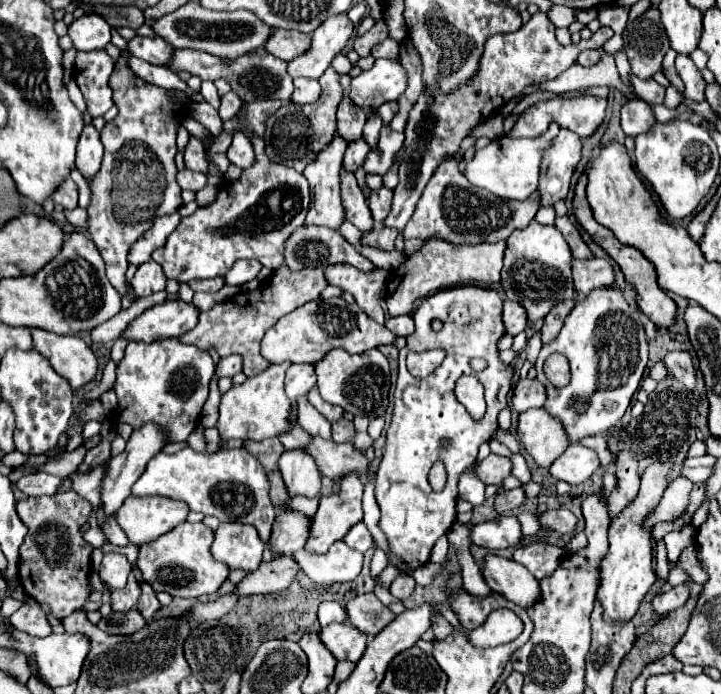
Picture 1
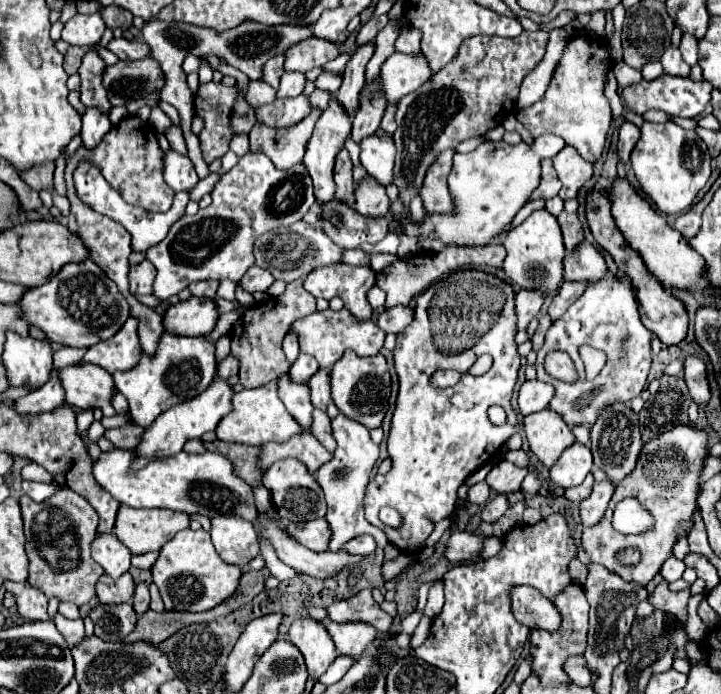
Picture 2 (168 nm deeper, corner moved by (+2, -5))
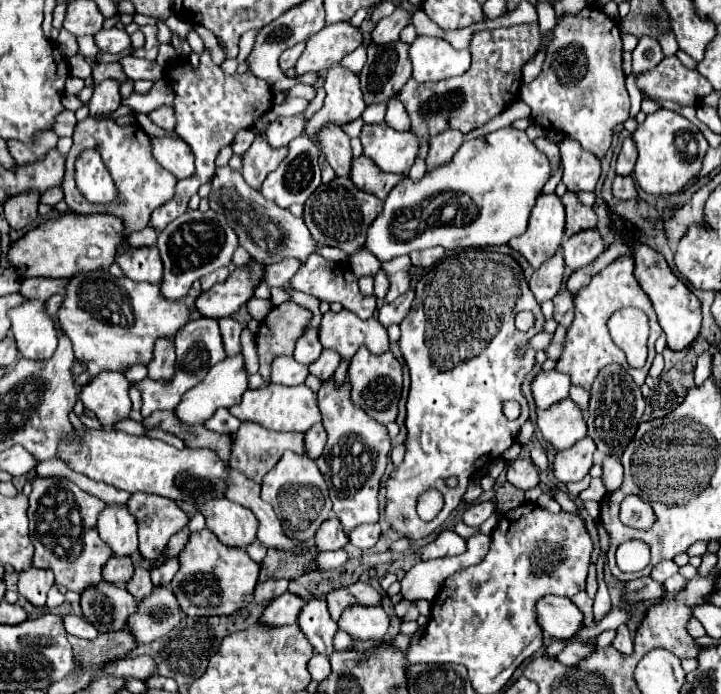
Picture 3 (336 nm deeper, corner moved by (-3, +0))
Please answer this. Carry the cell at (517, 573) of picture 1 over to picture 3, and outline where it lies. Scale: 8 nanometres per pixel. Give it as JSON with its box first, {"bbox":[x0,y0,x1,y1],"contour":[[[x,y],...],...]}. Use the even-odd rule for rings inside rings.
{"bbox":[536,595,582,639],"contour":[[[546,595],[536,603],[538,625],[554,639],[570,639],[582,625],[580,609],[568,597]]]}

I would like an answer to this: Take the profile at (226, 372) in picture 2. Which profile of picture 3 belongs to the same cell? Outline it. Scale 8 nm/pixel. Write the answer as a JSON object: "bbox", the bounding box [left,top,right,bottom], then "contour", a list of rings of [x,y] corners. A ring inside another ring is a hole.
{"bbox":[218,317,242,357],"contour":[[[224,317],[218,321],[220,323],[220,331],[222,331],[222,341],[224,341],[224,349],[226,349],[226,357],[234,357],[242,351],[240,345],[240,331],[242,325],[238,321],[234,321],[232,317]]]}

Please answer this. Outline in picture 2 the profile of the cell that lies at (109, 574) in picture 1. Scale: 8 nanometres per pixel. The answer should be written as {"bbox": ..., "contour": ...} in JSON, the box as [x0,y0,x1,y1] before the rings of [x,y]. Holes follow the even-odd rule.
{"bbox":[91,532,131,578],"contour":[[[115,532],[97,534],[91,544],[91,556],[111,578],[119,578],[131,566],[131,550],[119,542]]]}

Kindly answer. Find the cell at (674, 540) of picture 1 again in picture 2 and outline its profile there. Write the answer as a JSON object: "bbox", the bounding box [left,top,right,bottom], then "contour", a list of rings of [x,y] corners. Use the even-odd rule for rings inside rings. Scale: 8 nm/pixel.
{"bbox":[659,558,685,582],"contour":[[[669,558],[669,560],[661,566],[659,576],[661,576],[663,580],[667,580],[667,582],[675,582],[675,580],[681,578],[683,570],[685,570],[685,564],[683,564],[681,560],[677,560],[677,558]]]}

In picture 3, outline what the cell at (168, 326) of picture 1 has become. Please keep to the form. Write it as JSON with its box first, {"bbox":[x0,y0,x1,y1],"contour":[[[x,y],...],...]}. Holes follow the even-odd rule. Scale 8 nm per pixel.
{"bbox":[196,263,262,319],"contour":[[[252,263],[248,269],[236,269],[224,283],[210,287],[196,297],[196,311],[202,317],[224,319],[232,317],[250,297],[254,287],[262,281],[262,267]]]}

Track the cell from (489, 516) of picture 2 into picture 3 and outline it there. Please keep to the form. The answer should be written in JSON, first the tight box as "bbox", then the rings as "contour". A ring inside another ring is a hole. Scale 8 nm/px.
{"bbox":[462,501,496,527],"contour":[[[484,501],[484,503],[478,503],[478,505],[470,505],[468,511],[462,515],[462,521],[472,525],[472,527],[480,527],[494,511],[496,511],[494,501]]]}

